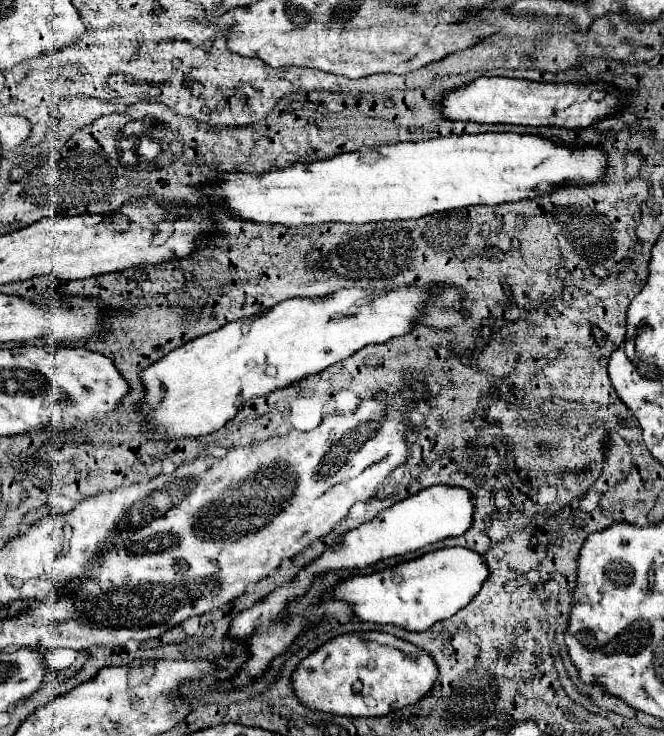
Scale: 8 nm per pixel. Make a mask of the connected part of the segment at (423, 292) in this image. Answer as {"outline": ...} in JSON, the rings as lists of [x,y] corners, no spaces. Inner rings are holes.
{"outline":[[[406,285],[396,289],[338,289],[324,297],[296,297],[282,301],[270,307],[264,313],[242,317],[224,325],[222,329],[188,341],[176,351],[164,355],[142,375],[146,385],[146,397],[142,411],[146,411],[156,425],[156,431],[162,439],[182,439],[182,437],[200,437],[222,429],[238,411],[256,397],[266,397],[276,389],[284,389],[296,381],[302,381],[308,375],[318,375],[326,367],[352,357],[358,349],[372,343],[386,343],[394,337],[412,333],[418,327],[418,321],[424,317],[426,307],[430,307],[444,291],[444,285],[420,287]]]}

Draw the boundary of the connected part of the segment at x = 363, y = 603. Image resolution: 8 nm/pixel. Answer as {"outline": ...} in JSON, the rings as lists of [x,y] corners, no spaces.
{"outline":[[[460,547],[438,549],[370,575],[348,577],[332,587],[324,597],[348,603],[354,617],[360,621],[390,623],[408,631],[426,631],[436,621],[450,619],[468,601],[472,601],[472,595],[476,595],[486,577],[488,567],[478,553]]]}

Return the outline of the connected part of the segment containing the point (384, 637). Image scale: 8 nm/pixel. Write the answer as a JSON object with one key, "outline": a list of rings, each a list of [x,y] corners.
{"outline":[[[366,631],[366,637],[344,633],[298,663],[290,687],[300,705],[310,711],[346,715],[346,717],[380,717],[390,711],[422,699],[436,681],[436,663],[420,647],[380,631]]]}

